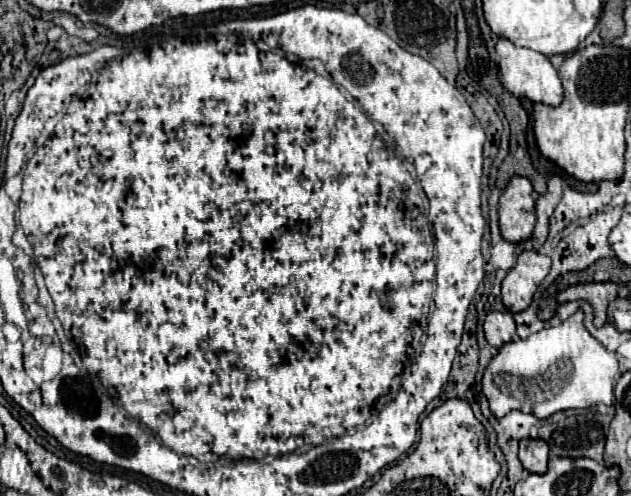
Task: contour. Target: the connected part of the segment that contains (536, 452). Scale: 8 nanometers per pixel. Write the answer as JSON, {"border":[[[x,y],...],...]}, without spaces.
{"border":[[[522,439],[518,457],[528,473],[544,475],[548,463],[548,445],[542,439]]]}

